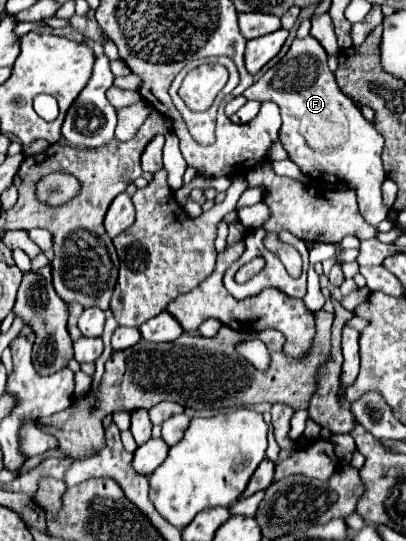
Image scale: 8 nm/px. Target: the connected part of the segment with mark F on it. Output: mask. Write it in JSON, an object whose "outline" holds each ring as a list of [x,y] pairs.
{"outline":[[[305,37],[295,39],[285,53],[285,57],[271,67],[257,83],[253,83],[245,93],[245,97],[251,97],[255,101],[273,101],[281,107],[283,127],[281,127],[281,143],[291,155],[291,161],[299,165],[299,169],[313,181],[321,183],[347,183],[353,185],[359,197],[359,212],[369,225],[377,227],[389,213],[389,207],[381,199],[381,183],[385,181],[385,169],[381,163],[381,151],[383,151],[383,137],[373,129],[373,125],[361,115],[359,107],[353,105],[351,99],[347,99],[333,73],[327,67],[327,53],[319,45],[317,39]]]}

